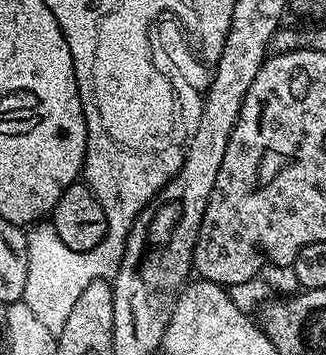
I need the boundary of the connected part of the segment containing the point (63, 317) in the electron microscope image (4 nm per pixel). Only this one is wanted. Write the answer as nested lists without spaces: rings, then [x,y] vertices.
[[[41,220],[27,231],[26,240],[26,288],[22,301],[30,306],[38,316],[40,323],[54,335],[60,334],[66,324],[74,304],[78,304],[78,296],[90,288],[90,284],[113,277],[123,258],[120,250],[120,238],[112,234],[112,238],[104,238],[97,246],[81,254],[75,254],[62,240],[58,240],[58,232],[53,230],[51,221]]]

